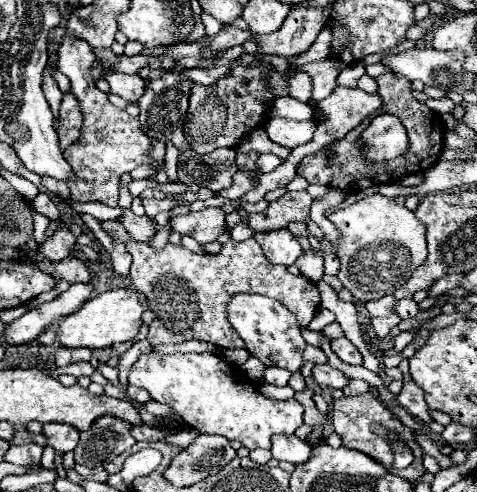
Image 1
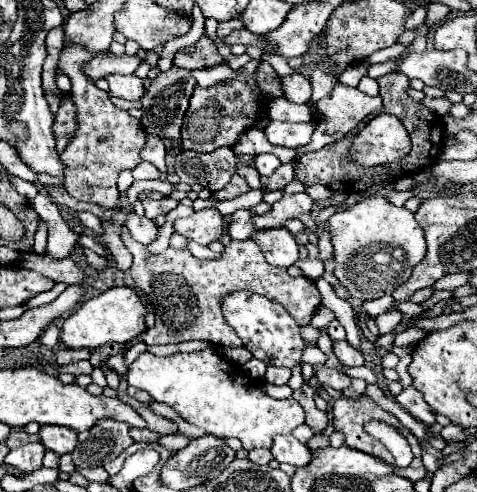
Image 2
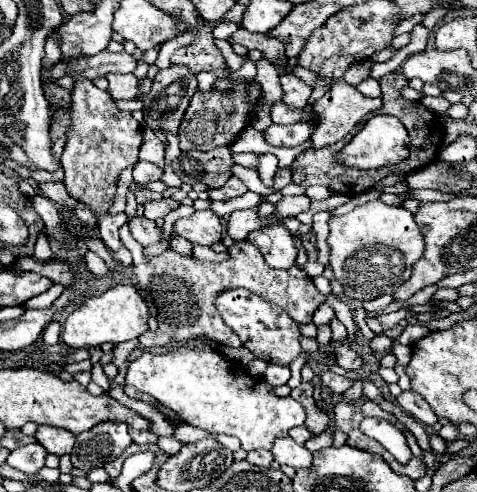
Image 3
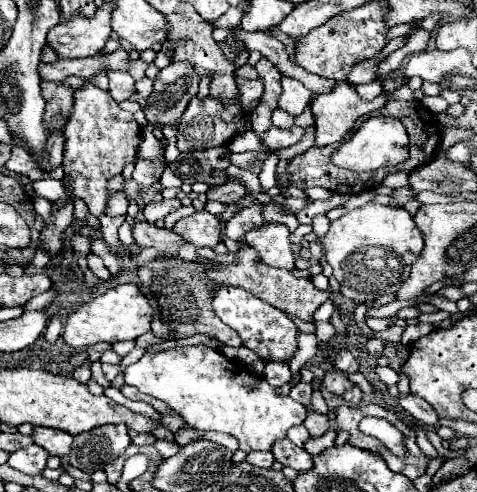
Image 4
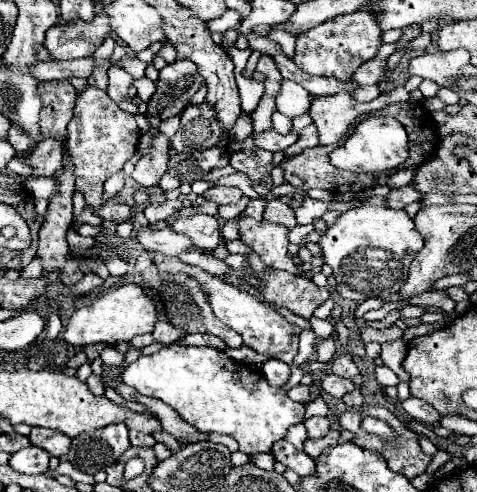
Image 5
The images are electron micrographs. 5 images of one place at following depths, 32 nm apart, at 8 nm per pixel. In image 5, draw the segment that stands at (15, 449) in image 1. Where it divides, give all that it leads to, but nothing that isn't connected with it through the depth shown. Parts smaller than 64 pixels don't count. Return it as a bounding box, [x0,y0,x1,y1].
[10,446,48,474]

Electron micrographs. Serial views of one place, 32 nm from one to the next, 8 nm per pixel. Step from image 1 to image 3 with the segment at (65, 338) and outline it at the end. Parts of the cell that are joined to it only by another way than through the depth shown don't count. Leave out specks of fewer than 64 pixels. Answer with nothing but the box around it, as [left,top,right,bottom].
[60,286,148,348]

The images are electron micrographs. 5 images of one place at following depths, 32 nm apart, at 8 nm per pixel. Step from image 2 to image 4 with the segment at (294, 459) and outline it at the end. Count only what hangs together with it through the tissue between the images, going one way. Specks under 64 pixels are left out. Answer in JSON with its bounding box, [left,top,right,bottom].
[272,438,312,470]

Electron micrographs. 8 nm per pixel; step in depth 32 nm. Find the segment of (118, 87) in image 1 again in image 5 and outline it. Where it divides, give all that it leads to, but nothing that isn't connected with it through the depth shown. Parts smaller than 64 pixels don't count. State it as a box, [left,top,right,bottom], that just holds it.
[108,66,134,102]

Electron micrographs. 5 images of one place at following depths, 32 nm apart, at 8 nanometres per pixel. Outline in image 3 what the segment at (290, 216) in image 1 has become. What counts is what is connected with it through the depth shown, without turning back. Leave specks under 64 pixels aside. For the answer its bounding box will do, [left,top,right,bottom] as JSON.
[260,194,310,226]

